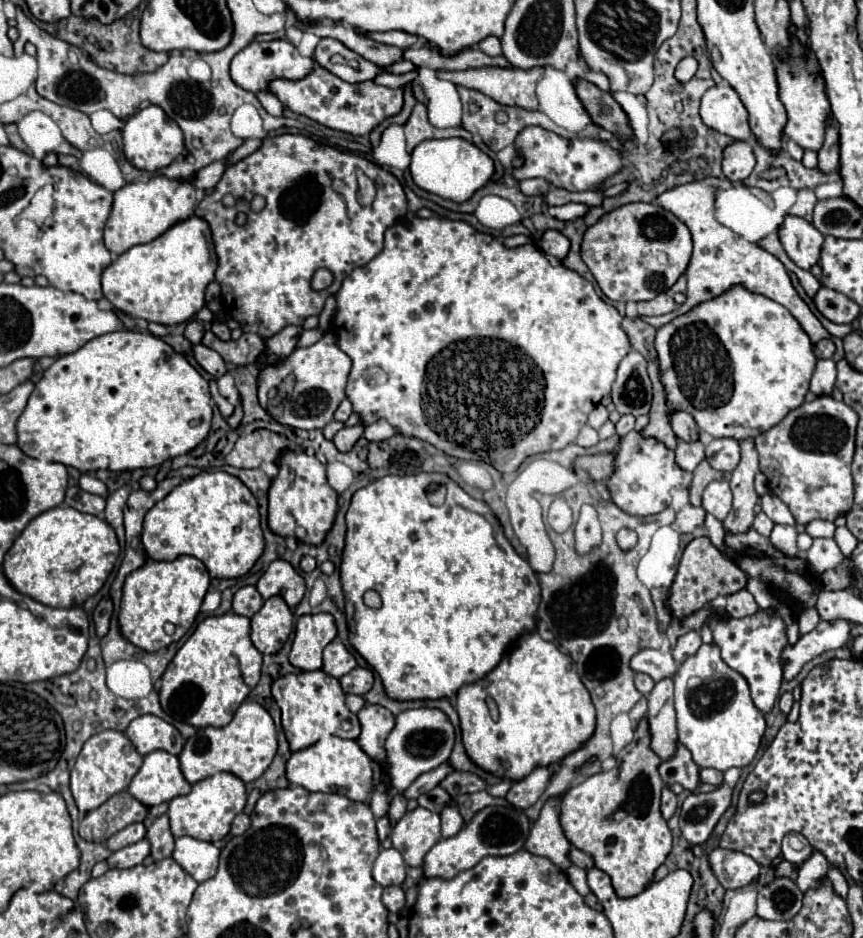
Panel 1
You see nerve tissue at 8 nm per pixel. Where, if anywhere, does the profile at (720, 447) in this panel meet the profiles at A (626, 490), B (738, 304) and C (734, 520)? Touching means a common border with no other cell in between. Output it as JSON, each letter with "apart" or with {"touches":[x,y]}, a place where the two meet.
{"A":"apart","B":{"touches":[725,437]},"C":{"touches":[740,458]}}

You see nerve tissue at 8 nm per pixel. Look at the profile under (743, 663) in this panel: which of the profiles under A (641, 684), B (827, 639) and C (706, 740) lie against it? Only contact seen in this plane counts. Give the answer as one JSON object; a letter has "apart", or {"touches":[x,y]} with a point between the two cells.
{"A":"apart","B":{"touches":[780,661]},"C":{"touches":[741,674]}}

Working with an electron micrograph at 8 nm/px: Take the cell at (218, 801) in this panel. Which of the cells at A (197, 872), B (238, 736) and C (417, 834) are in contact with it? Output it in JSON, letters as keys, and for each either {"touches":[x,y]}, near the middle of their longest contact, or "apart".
{"A":{"touches":[198,839]},"B":{"touches":[218,773]},"C":"apart"}

